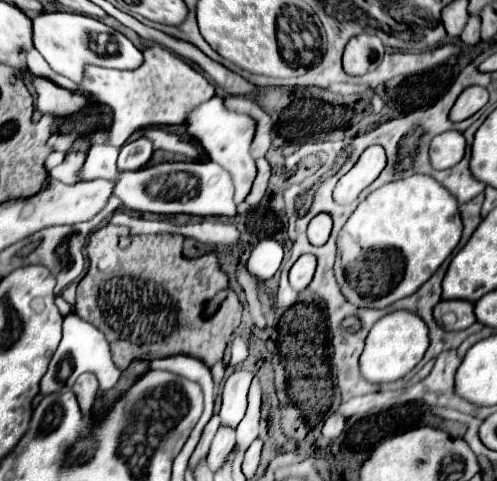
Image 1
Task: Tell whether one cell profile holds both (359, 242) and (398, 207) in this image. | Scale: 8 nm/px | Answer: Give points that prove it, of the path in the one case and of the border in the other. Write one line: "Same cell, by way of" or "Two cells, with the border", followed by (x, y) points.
Same cell, by way of (374, 221)

